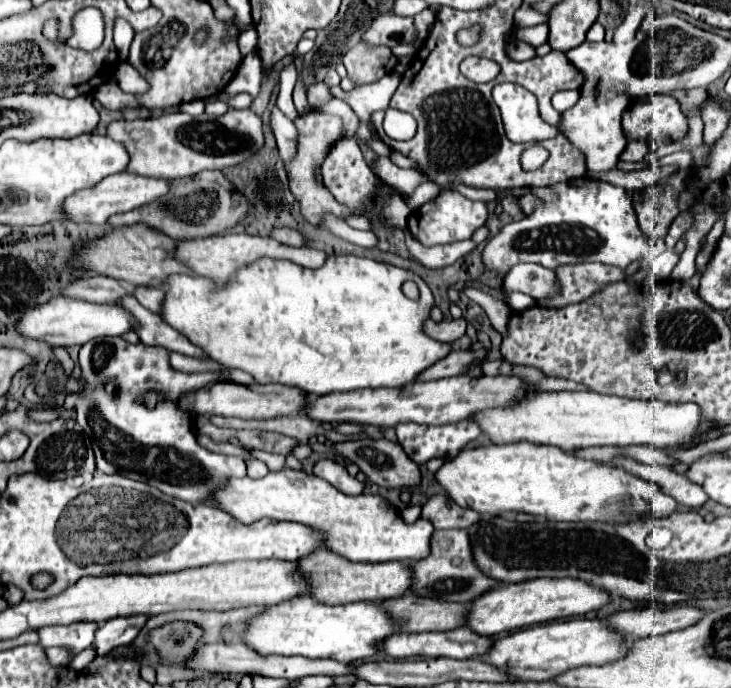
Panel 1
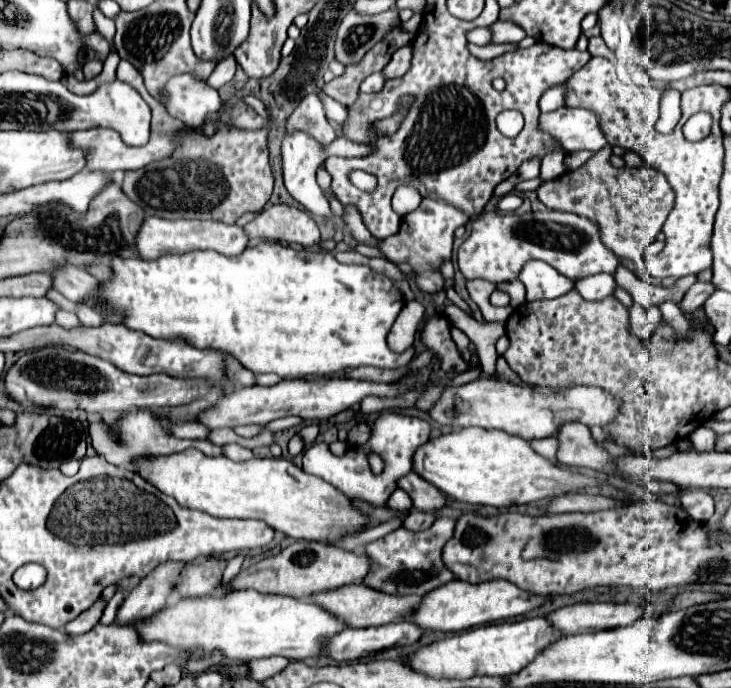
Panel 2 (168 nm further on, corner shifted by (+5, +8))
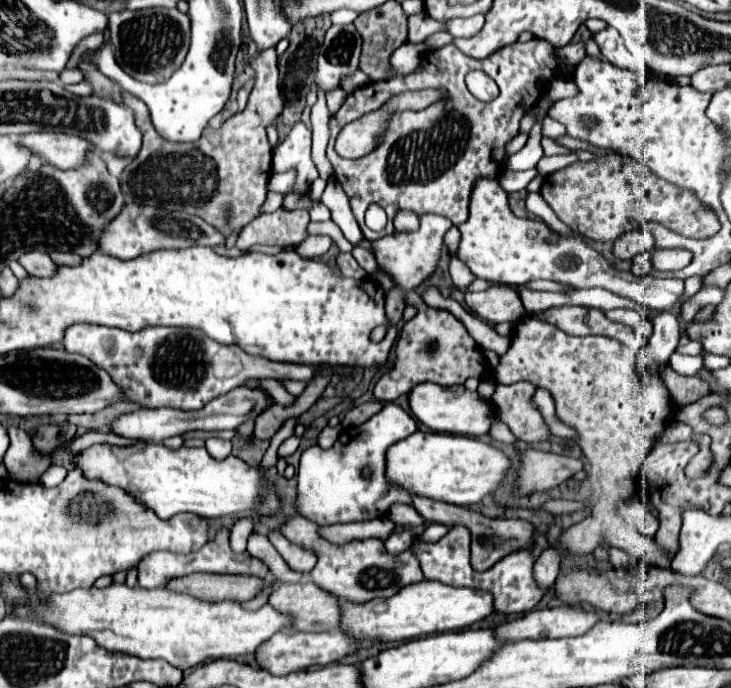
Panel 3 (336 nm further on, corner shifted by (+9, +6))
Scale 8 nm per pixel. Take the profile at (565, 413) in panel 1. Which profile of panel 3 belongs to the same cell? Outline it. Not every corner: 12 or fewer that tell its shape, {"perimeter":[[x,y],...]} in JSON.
{"perimeter":[[422,382],[408,402],[434,432],[484,436],[500,420],[464,386]]}

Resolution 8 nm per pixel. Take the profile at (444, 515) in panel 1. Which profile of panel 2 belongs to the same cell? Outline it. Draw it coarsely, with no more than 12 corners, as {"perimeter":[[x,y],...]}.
{"perimeter":[[410,512],[402,526],[422,532],[434,522],[432,512]]}

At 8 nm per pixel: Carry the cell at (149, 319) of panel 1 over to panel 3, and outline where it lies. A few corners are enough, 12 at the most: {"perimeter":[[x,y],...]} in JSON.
{"perimeter":[[24,254],[20,264],[34,278],[58,268],[48,254]]}

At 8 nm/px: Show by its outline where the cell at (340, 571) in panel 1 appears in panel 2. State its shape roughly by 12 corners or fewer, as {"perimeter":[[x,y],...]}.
{"perimeter":[[296,540],[240,570],[232,590],[306,600],[360,582],[370,560]]}

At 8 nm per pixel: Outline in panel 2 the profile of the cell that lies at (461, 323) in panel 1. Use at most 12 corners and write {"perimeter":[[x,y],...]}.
{"perimeter":[[408,300],[388,334],[388,346],[412,346],[424,306]]}

